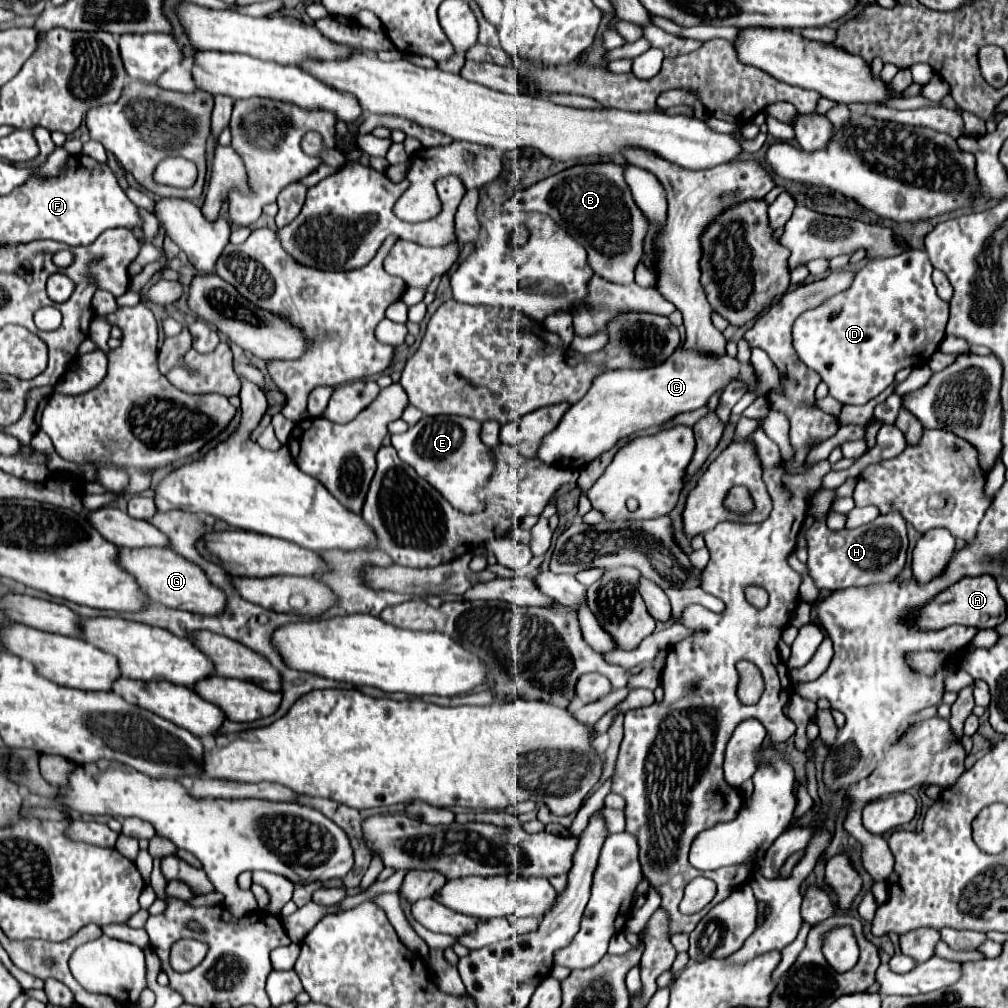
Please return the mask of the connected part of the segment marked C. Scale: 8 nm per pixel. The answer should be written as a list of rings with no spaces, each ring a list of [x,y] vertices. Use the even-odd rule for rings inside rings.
[[[686,349],[674,351],[664,363],[660,363],[660,367],[602,373],[596,377],[588,393],[564,413],[560,425],[540,441],[538,459],[548,465],[580,469],[584,463],[612,449],[618,439],[630,437],[648,427],[658,427],[678,413],[704,407],[708,397],[724,389],[734,377],[742,379],[750,391],[756,385],[752,365],[742,365],[728,355],[706,357]]]

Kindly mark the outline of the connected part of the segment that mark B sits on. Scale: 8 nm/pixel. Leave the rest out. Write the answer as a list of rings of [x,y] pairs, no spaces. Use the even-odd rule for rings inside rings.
[[[612,161],[574,165],[528,189],[516,191],[514,199],[518,199],[522,211],[548,215],[556,225],[568,231],[586,249],[588,265],[596,275],[618,285],[630,285],[634,281],[634,265],[642,255],[648,221],[644,219],[644,213],[638,211],[636,203],[632,203],[620,165]]]

